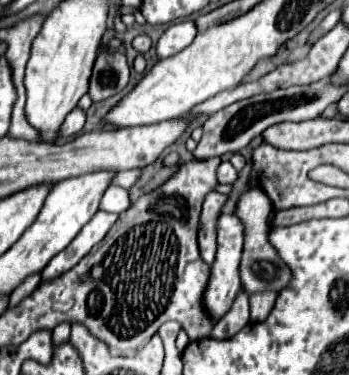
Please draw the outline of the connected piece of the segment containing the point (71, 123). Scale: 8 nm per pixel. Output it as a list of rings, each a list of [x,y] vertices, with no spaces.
[[[75,108],[61,126],[61,138],[73,138],[75,134],[81,132],[83,124],[85,124],[85,112],[81,108]]]

